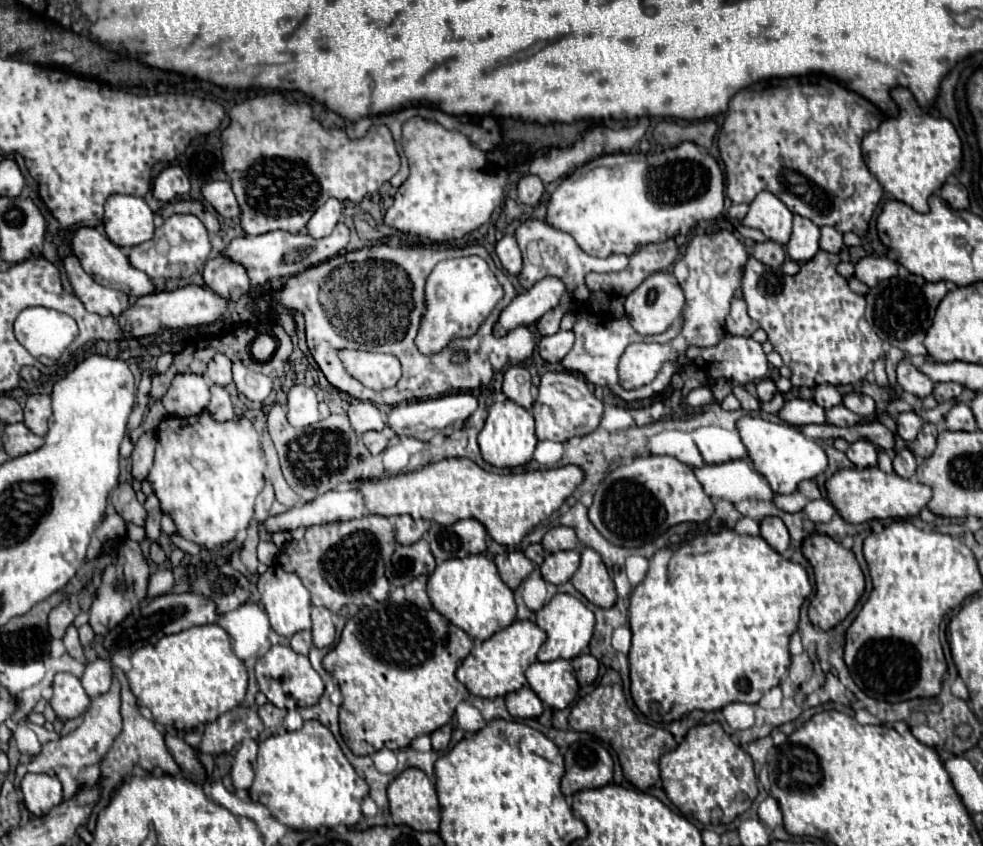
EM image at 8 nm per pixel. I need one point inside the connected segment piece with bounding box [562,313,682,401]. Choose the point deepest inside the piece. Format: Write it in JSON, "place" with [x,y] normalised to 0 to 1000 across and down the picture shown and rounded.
{"place":[609,404]}

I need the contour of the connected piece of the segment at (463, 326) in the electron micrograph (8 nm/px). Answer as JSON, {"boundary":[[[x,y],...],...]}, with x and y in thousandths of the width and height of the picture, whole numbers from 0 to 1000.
{"boundary":[[[468,304],[448,309],[433,335],[433,372],[423,401],[429,417],[437,420],[458,405],[460,398],[478,398],[488,387],[490,377],[503,365],[511,351],[511,337],[490,304]]]}

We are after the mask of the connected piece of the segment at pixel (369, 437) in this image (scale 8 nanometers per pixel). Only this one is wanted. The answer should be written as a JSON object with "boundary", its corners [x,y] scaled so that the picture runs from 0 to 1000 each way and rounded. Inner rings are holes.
{"boundary":[[[372,509],[372,512],[368,514],[368,521],[370,521],[370,526],[374,528],[374,533],[376,533],[378,538],[385,538],[385,535],[391,533],[393,526],[395,526],[395,519],[393,519],[391,512],[387,512],[387,509]]]}

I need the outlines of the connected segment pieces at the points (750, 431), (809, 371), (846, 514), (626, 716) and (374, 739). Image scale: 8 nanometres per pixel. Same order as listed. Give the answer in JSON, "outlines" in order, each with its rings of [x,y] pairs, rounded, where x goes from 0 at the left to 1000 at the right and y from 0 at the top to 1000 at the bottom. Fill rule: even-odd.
{"outlines":[[[[759,491],[751,498],[751,512],[761,531],[769,557],[781,566],[787,583],[791,585],[808,583],[814,569],[828,566],[842,552],[838,531],[828,519],[818,517],[810,505],[802,500],[785,500],[773,491]]],[[[836,294],[828,306],[816,311],[816,320],[806,327],[779,316],[767,304],[759,311],[755,344],[761,370],[779,391],[798,431],[806,436],[804,450],[808,457],[828,460],[836,453],[873,453],[887,439],[889,427],[899,420],[897,401],[889,396],[879,377],[879,351],[865,344],[861,330],[850,320],[852,311],[852,301]]],[[[893,552],[857,554],[840,569],[842,590],[863,618],[879,618],[885,613],[920,613],[934,609],[948,590],[948,578],[932,566],[918,566],[911,559],[899,559]]],[[[619,791],[614,800],[610,803],[610,810],[598,819],[596,824],[588,826],[586,833],[580,840],[578,855],[584,864],[596,864],[612,874],[614,878],[621,878],[621,883],[627,888],[635,918],[651,935],[657,935],[671,921],[669,900],[675,890],[684,888],[688,883],[688,876],[682,864],[663,859],[659,855],[653,855],[647,850],[645,840],[639,836],[631,798],[625,791]]],[[[380,713],[368,717],[364,727],[356,729],[344,762],[328,779],[328,788],[344,805],[348,819],[346,833],[346,866],[350,878],[360,892],[378,892],[389,883],[409,885],[415,883],[421,871],[437,869],[446,859],[458,855],[462,838],[474,824],[474,812],[466,807],[464,791],[478,774],[480,755],[460,736],[456,736],[446,722],[425,720],[419,713]]]]}

